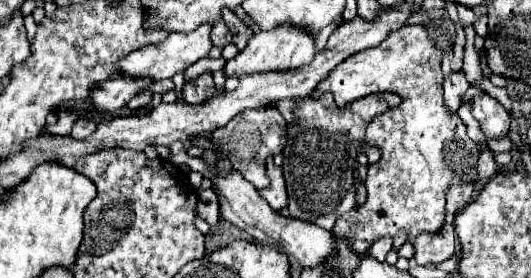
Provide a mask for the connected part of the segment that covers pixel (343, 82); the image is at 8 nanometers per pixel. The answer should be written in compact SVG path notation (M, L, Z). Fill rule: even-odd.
M402 26L400 30L388 34L388 38L380 46L374 46L372 50L364 50L360 54L352 54L352 58L340 62L340 66L336 66L336 70L332 70L332 74L328 74L328 78L324 78L320 86L316 86L316 90L310 94L310 98L320 98L322 94L330 92L338 107L344 107L357 98L376 92L396 92L398 96L402 96L402 104L398 108L380 114L368 126L366 144L378 146L382 150L382 158L376 164L368 166L368 178L364 182L368 192L366 202L342 214L332 228L332 234L336 234L338 240L344 240L356 252L368 252L374 240L380 240L384 236L394 238L398 232L404 232L410 244L414 244L422 232L440 232L446 216L446 190L450 186L464 186L470 182L476 184L480 180L476 170L478 146L468 138L462 118L452 114L444 104L440 60L442 54L428 38L424 26Z

